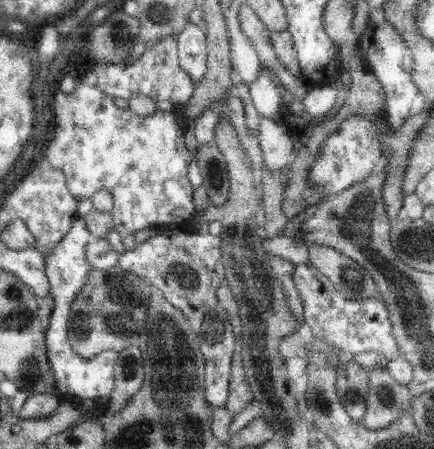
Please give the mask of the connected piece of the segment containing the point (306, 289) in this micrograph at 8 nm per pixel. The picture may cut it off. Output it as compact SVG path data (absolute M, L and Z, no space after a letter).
M295 264L293 273L298 291L304 303L304 322L312 329L313 337L326 339L329 344L340 348L342 352L382 352L388 361L401 358L395 336L392 335L392 323L388 317L386 303L379 295L364 297L360 301L350 300L344 293L333 288L330 280L313 268L311 264Z

